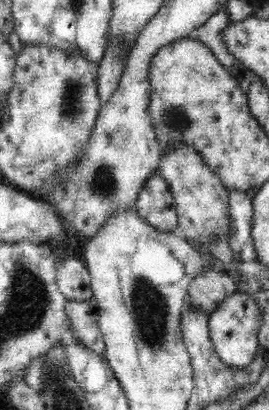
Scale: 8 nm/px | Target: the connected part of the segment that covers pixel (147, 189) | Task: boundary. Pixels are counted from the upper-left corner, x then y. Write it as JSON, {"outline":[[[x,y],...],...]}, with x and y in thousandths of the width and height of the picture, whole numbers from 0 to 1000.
{"outline":[[[595,417],[558,427],[513,473],[509,517],[599,566],[662,566],[662,517],[643,476]]]}

